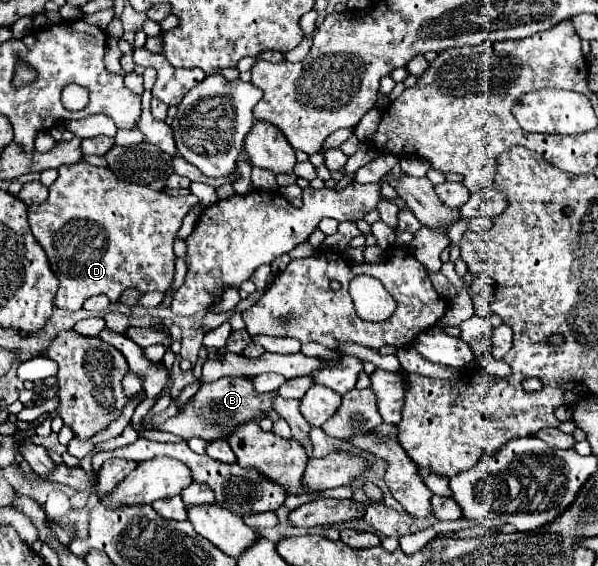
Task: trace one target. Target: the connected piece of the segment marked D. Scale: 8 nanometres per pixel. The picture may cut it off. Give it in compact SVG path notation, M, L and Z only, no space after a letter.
M85 161L59 167L59 177L49 187L47 201L29 207L31 231L45 249L51 269L59 279L55 305L67 311L77 311L83 307L85 299L93 295L107 295L111 303L117 303L121 293L129 287L167 291L175 277L175 235L183 217L197 205L197 201L195 195L169 195L165 191L119 181L107 167L93 167Z

